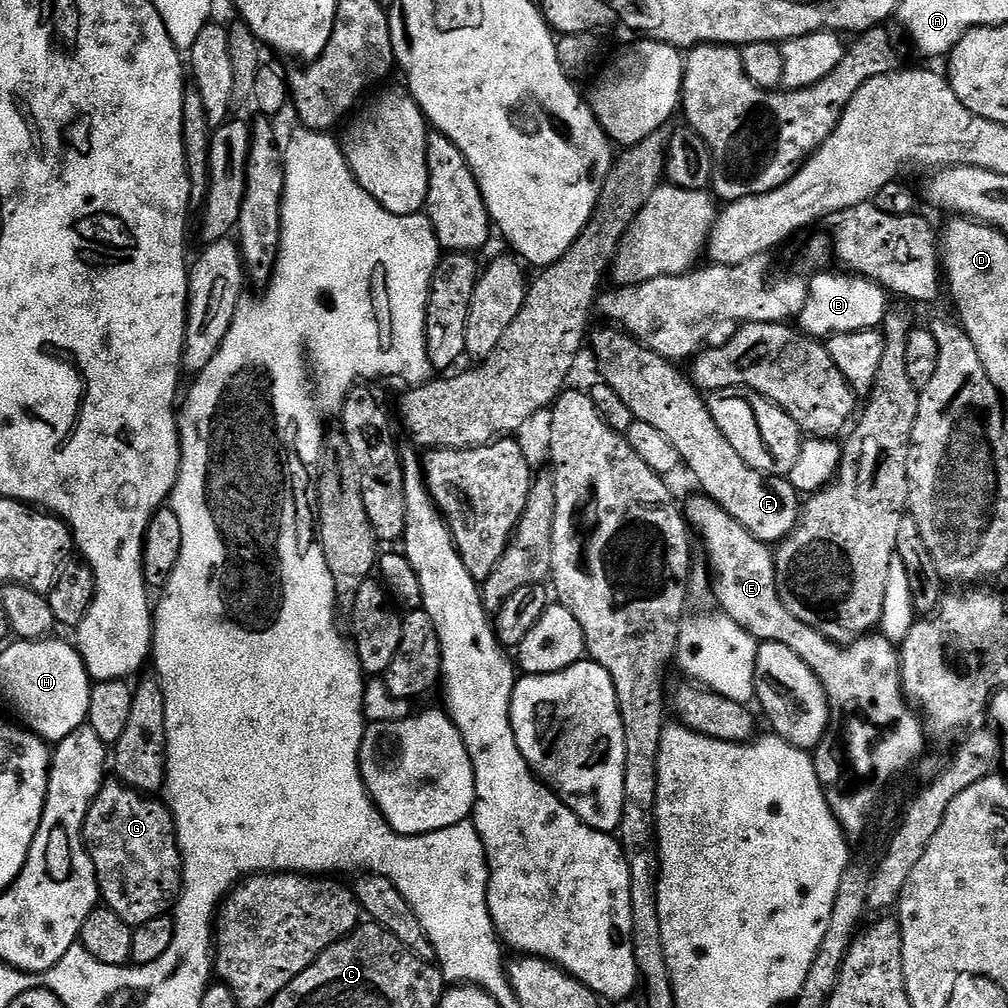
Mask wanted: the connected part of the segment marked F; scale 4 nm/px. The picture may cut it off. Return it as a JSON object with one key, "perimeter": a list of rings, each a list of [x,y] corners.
{"perimeter":[[[615,326],[604,327],[608,328],[600,328],[597,332],[595,329],[591,333],[590,348],[592,344],[596,364],[604,375],[601,376],[603,383],[609,384],[614,394],[618,394],[618,398],[622,398],[622,402],[630,406],[633,421],[654,426],[654,430],[658,430],[660,438],[668,443],[668,447],[679,454],[683,467],[686,466],[692,471],[693,478],[700,483],[699,491],[714,502],[718,502],[718,506],[722,506],[722,510],[726,510],[726,514],[730,514],[730,518],[737,520],[743,528],[750,530],[754,538],[758,538],[766,545],[776,546],[796,531],[796,525],[800,523],[802,515],[802,496],[797,492],[791,479],[783,476],[765,476],[763,472],[746,466],[746,462],[738,458],[738,450],[734,450],[734,446],[726,442],[726,434],[718,430],[718,422],[714,422],[710,414],[707,399],[685,373],[683,376],[676,369],[679,367],[673,361],[664,360],[658,354],[654,354],[654,350],[640,344],[627,332]]]}

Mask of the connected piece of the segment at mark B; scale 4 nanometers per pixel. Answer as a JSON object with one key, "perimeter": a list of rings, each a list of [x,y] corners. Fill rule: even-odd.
{"perimeter":[[[840,270],[824,271],[817,271],[809,279],[806,306],[802,306],[798,317],[799,331],[813,338],[827,338],[843,332],[861,332],[867,328],[879,329],[883,325],[884,317],[890,311],[890,305],[888,305],[889,297],[880,285],[875,284],[873,280],[867,280],[865,276],[845,274]]]}

